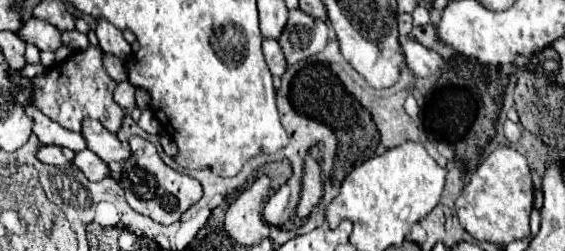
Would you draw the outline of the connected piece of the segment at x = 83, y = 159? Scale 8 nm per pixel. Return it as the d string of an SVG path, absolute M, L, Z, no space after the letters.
M83 150L83 152L77 152L75 158L73 158L73 164L91 180L91 182L97 182L101 178L105 178L109 174L107 170L107 164L95 156L91 150Z

